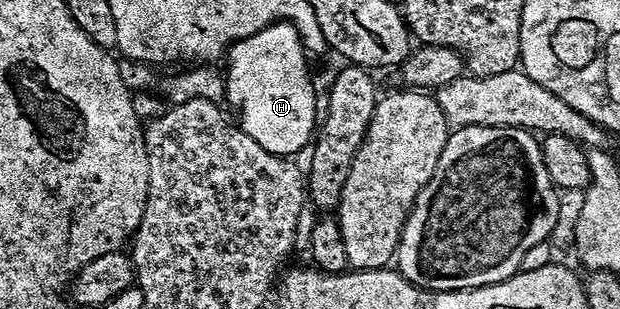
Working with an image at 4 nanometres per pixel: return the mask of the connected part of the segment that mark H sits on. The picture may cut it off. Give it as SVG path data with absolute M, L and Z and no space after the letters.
M275 21L269 27L257 31L236 41L225 54L226 96L225 101L235 108L239 128L261 143L265 151L278 157L291 157L308 148L312 144L313 134L317 129L317 113L315 117L315 85L311 82L311 73L307 70L309 54L303 48L297 27L290 21Z

